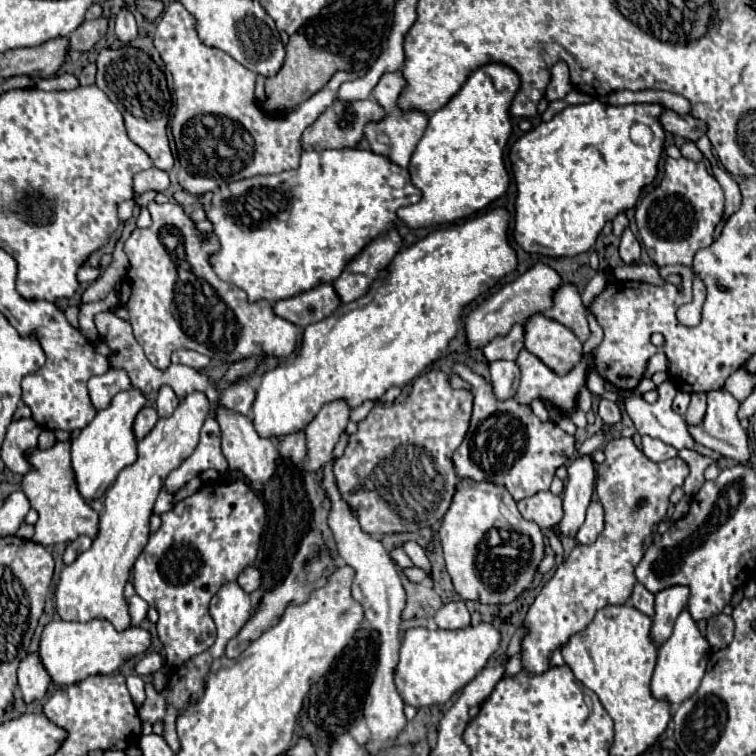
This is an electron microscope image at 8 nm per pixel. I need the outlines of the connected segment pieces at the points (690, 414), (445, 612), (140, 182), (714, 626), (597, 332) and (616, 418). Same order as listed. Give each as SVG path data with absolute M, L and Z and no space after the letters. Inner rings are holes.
M694 393L692 401L690 401L690 407L686 411L686 421L690 425L700 425L704 415L706 415L706 395L704 393Z
M452 601L436 611L434 621L440 629L462 629L470 625L470 613L464 601Z
M156 167L136 173L133 180L134 195L142 195L150 189L158 191L158 193L164 193L168 187L170 187L168 173L162 171L162 169L156 169Z
M720 613L716 617L712 617L712 621L708 621L708 643L712 649L726 649L732 643L734 637L734 621Z
M588 309L588 323L590 323L590 337L584 341L584 353L590 353L602 341L602 329L596 323L596 317L590 313L590 309Z
M600 399L598 409L600 409L598 413L600 413L600 417L602 417L602 421L606 425L616 425L616 423L622 421L622 413L620 413L620 407L616 403L606 401L606 399Z

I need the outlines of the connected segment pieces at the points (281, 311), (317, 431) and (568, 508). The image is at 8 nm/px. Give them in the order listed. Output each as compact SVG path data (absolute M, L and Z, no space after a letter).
M322 283L308 293L274 303L274 313L298 327L306 327L330 317L342 305L332 283Z
M332 401L306 427L306 471L320 471L330 461L334 445L346 429L348 415L350 409L344 401Z
M578 457L568 465L568 483L564 487L564 517L558 523L560 537L576 537L580 525L584 523L586 507L594 491L594 461L588 457Z

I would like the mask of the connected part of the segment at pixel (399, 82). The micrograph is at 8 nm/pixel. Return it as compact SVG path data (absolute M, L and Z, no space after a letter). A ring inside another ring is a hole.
M400 71L396 73L388 73L380 79L380 83L376 85L376 89L372 91L372 95L376 97L376 101L380 105L396 105L396 99L404 87L404 77Z

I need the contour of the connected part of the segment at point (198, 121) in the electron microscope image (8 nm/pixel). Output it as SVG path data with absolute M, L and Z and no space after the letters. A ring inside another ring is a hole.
M172 1L165 9L153 42L164 67L172 73L174 119L170 121L170 129L180 159L178 181L184 191L196 197L244 177L296 169L302 153L300 137L304 129L336 101L338 89L344 81L358 79L366 73L366 69L360 73L338 71L322 91L312 95L293 112L270 116L260 111L254 99L256 73L242 67L228 53L206 47L198 39L192 15L180 1Z

